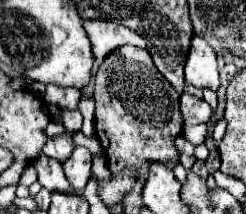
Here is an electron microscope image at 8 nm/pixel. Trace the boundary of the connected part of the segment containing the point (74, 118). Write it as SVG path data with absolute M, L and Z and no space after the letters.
M62 110L63 126L66 131L74 133L81 130L83 117L79 111Z

